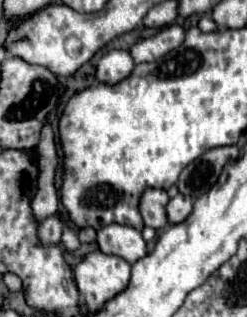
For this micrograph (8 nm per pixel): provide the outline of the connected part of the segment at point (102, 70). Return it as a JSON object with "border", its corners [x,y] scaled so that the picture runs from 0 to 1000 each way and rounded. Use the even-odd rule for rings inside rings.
{"border":[[[457,155],[425,167],[393,205],[393,249],[417,262],[482,262],[506,243],[530,237],[547,199],[522,161],[498,155]]]}

